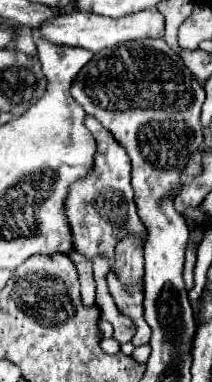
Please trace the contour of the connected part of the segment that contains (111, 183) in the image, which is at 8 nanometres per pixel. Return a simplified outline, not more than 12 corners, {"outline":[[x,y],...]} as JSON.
{"outline":[[91,115],[93,169],[69,187],[75,251],[105,253],[127,231],[147,235],[133,201],[131,159]]}

